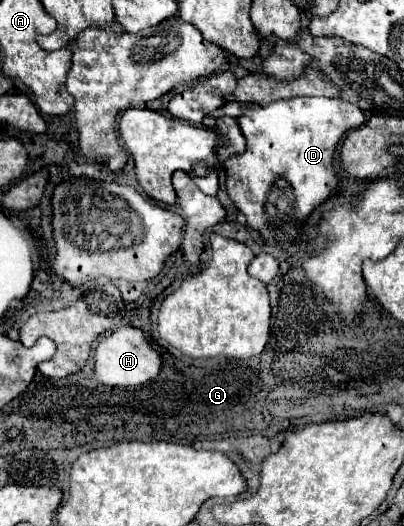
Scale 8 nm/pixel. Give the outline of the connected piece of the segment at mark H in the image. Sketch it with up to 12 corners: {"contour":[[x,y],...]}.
{"contour":[[122,327],[98,343],[96,379],[148,383],[162,369],[144,331]]}

